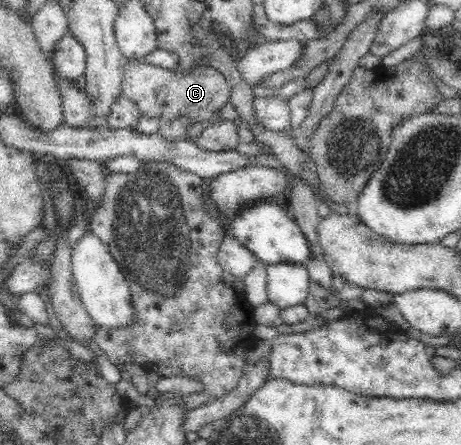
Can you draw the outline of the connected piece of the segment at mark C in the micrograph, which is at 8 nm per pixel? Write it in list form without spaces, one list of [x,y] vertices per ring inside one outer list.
[[[130,60],[122,83],[123,95],[133,101],[144,117],[156,119],[176,119],[187,117],[191,123],[210,121],[214,113],[221,111],[232,97],[232,88],[225,76],[212,67],[190,67],[186,73],[183,71],[170,71],[168,69]]]

